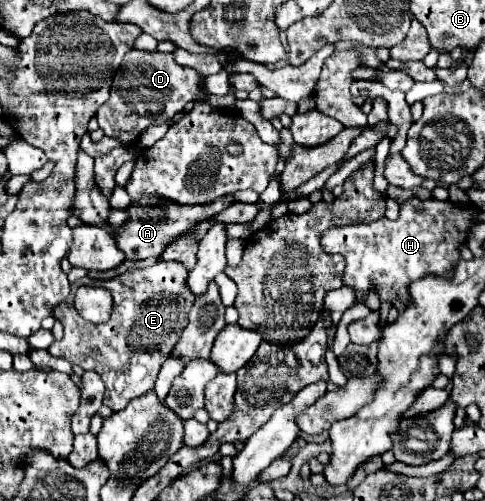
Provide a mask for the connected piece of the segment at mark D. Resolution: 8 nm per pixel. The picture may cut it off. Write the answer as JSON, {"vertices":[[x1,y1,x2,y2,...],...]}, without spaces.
{"vertices":[[132,49,124,55,122,65,118,67,110,99,98,109,98,123,106,137,114,137,128,147,138,141,142,131,150,125,160,125,170,121,176,113,180,113,190,101,208,101,210,93,204,87,206,77,200,77,198,71,182,67,174,61,172,53,146,53]]}

